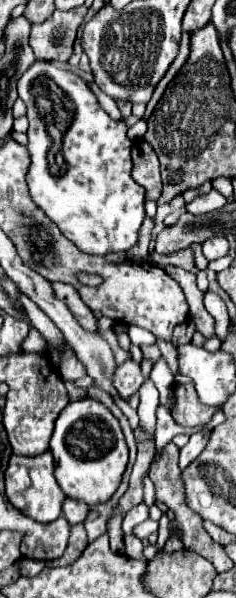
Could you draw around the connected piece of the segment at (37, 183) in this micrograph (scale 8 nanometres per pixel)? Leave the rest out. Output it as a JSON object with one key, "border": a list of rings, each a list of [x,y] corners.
{"border":[[[34,62],[18,80],[18,96],[26,104],[28,118],[28,154],[30,168],[26,174],[32,202],[60,228],[60,232],[86,254],[126,252],[138,242],[140,226],[146,218],[144,188],[130,176],[132,142],[126,136],[126,124],[112,120],[98,104],[88,84],[52,62]]]}

